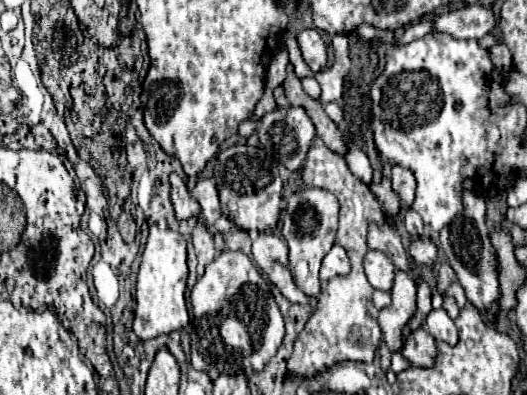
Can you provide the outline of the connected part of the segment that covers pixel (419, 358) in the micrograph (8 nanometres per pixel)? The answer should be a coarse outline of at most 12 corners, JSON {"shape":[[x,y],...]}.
{"shape":[[420,327],[400,353],[416,367],[430,367],[436,341]]}

